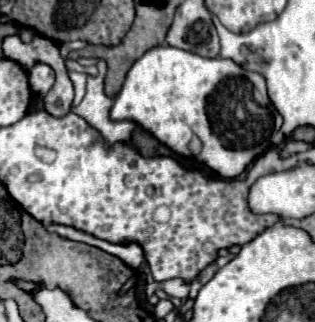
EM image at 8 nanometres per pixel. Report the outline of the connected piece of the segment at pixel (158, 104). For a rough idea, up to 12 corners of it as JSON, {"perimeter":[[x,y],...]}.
{"perimeter":[[168,44],[110,118],[222,178],[286,138],[262,74]]}

